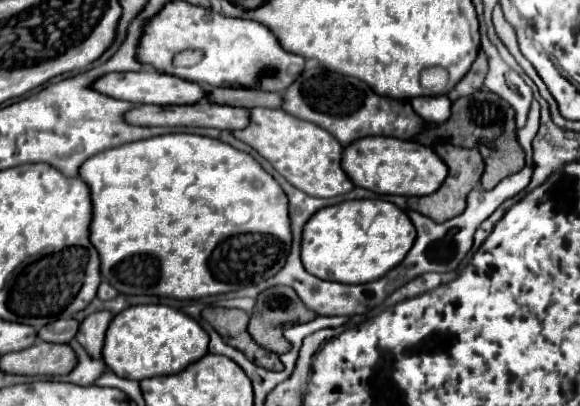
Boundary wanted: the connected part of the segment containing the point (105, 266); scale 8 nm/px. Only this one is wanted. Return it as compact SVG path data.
M170 133L160 137L150 137L136 143L126 143L114 149L108 149L100 155L90 157L80 167L82 181L90 187L90 199L92 199L92 223L90 223L90 241L96 247L102 263L102 277L116 287L120 293L126 295L158 295L158 297L172 297L172 299L200 299L200 297L212 297L222 295L230 291L238 291L250 285L256 285L260 281L270 279L284 267L288 259L288 251L292 247L292 231L290 231L290 219L288 219L288 197L282 191L282 187L274 181L272 175L268 175L248 153L234 149L228 143L222 143L218 139L202 137L202 135L190 135L190 133Z

